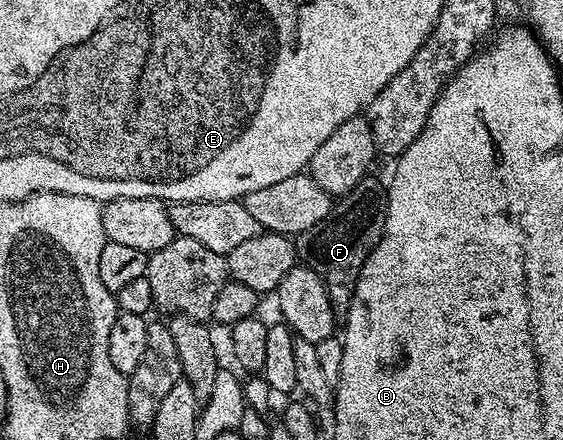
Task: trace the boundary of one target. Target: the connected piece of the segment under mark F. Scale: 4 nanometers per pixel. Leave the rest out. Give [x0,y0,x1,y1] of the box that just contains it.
[294,177,388,321]

